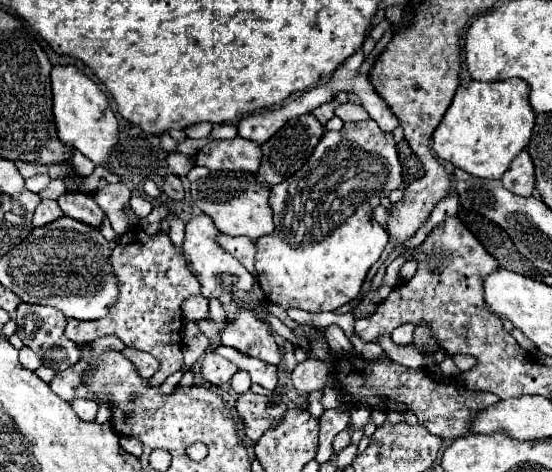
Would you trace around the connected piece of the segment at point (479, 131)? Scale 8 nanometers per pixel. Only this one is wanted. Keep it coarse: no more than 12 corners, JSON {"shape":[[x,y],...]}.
{"shape":[[519,79],[457,89],[439,159],[501,179],[535,111]]}

